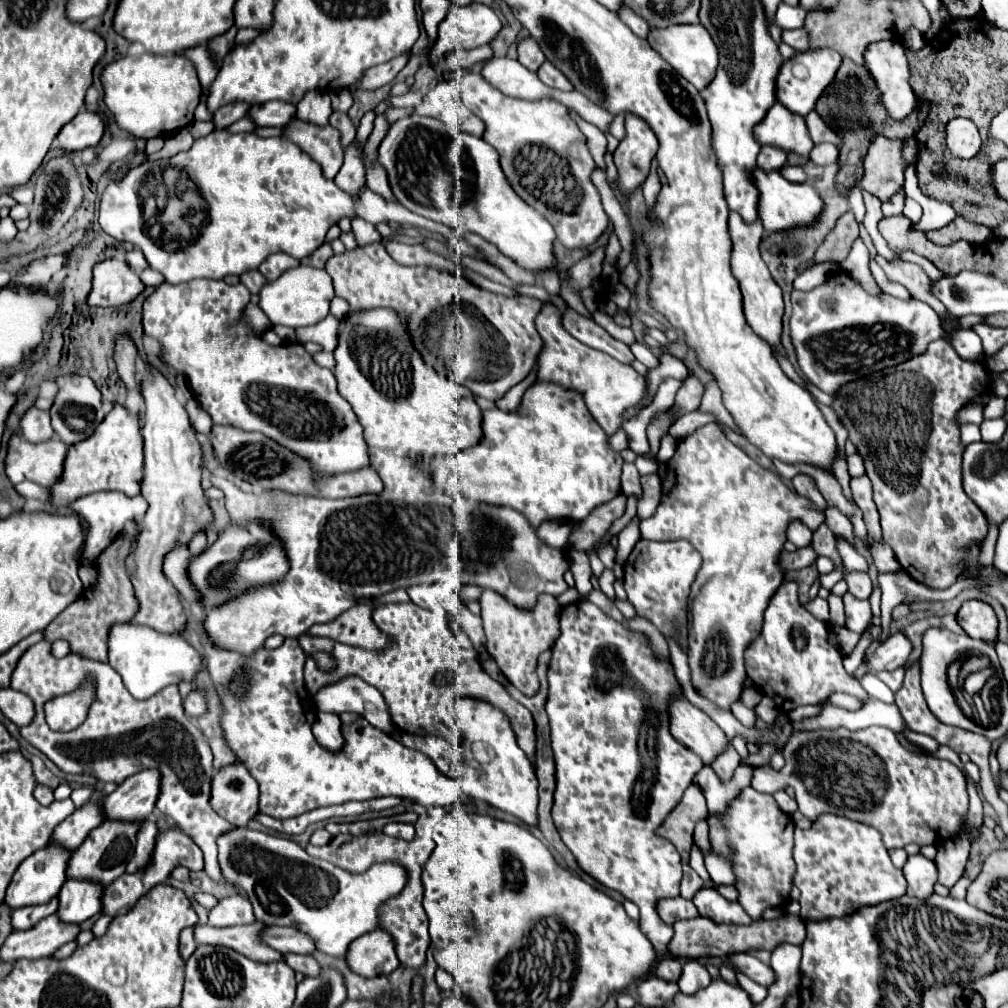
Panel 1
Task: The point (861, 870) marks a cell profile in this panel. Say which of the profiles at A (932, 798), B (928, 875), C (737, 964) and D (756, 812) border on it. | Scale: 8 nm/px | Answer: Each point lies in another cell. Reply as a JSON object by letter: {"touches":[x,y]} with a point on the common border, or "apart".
{"A":{"touches":[855,820]},"B":{"touches":[905,880]},"C":"apart","D":{"touches":[793,857]}}

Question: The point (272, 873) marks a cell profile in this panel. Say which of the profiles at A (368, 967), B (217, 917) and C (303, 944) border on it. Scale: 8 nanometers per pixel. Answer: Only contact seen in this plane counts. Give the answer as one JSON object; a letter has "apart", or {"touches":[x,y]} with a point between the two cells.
{"A":{"touches":[358,937]},"B":{"touches":[252,908]},"C":{"touches":[295,929]}}

